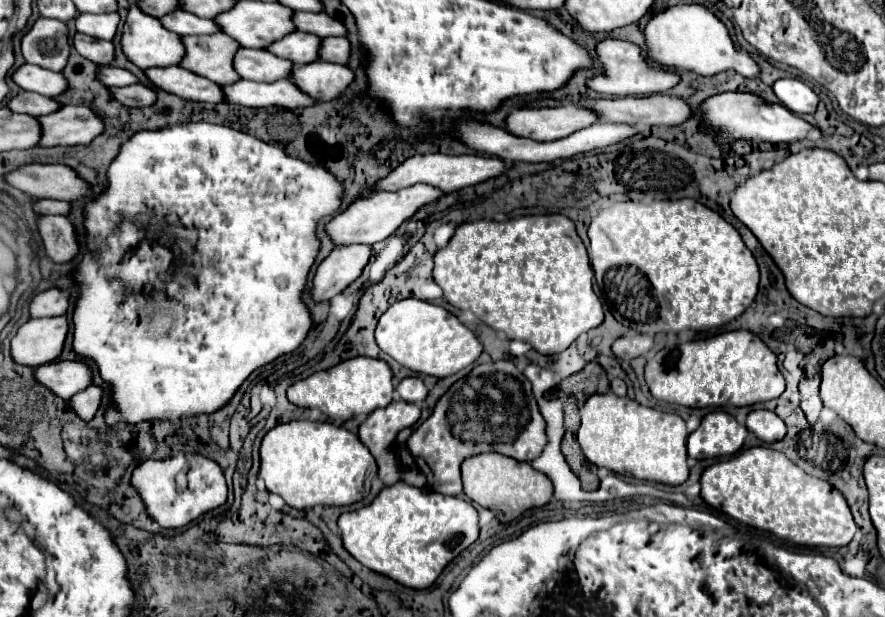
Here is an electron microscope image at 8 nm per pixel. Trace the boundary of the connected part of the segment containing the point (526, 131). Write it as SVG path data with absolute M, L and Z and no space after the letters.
M522 108L506 116L504 130L518 138L530 138L536 142L552 142L570 136L596 122L596 114L584 108Z

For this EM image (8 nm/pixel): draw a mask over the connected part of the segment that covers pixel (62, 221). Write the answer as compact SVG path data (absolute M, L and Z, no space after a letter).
M40 216L38 228L46 256L52 262L68 264L78 256L80 244L76 238L76 228L66 216Z

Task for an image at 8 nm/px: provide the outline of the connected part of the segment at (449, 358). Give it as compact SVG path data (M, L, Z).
M416 298L394 302L380 316L376 342L380 350L392 356L398 364L436 378L446 378L460 372L482 354L482 344L476 334L468 330L452 312Z

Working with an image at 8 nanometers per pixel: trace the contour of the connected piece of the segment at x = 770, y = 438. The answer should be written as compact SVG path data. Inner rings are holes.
M752 410L746 418L746 428L756 434L762 442L778 442L786 436L786 424L780 420L778 414L770 410Z

